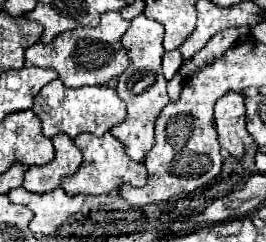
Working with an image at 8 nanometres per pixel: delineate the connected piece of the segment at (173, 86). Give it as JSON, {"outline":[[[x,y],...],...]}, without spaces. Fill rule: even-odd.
{"outline":[[[177,74],[173,80],[167,82],[167,94],[169,94],[169,100],[179,100],[181,96],[181,88],[183,88],[183,78]]]}

